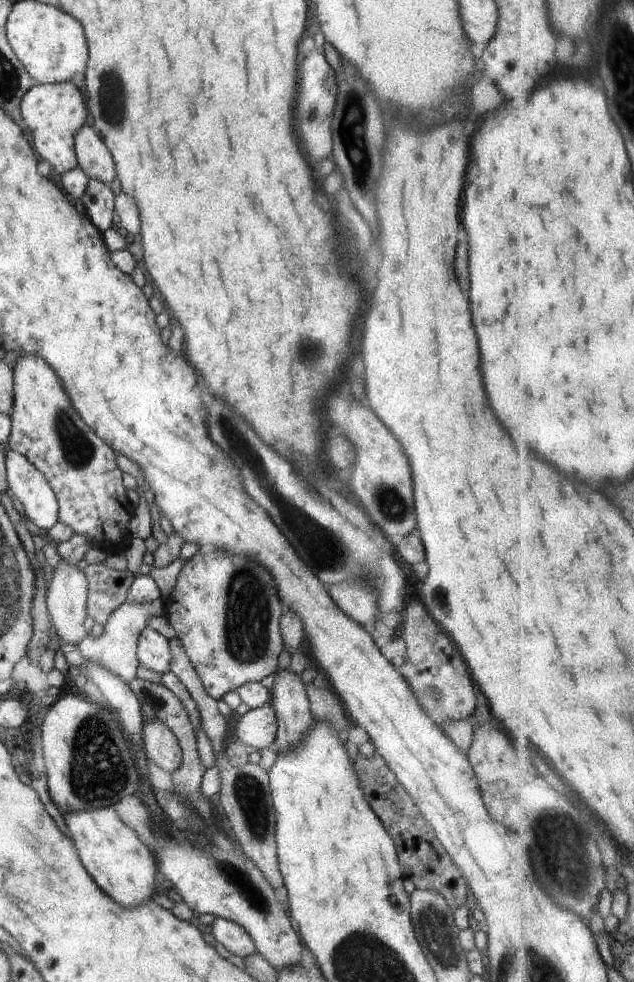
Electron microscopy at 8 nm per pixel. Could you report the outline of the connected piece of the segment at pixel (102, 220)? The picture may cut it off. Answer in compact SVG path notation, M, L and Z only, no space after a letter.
M89 178L86 192L81 200L85 208L84 214L100 233L112 227L116 217L115 196L109 185Z

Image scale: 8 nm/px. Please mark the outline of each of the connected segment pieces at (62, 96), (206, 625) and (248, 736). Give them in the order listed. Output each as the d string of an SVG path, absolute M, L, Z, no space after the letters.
M72 82L62 84L36 85L32 87L20 103L23 126L30 128L34 148L54 172L60 176L78 168L78 160L74 148L74 136L76 132L89 121L85 95Z
M215 549L208 555L197 552L180 570L174 590L165 601L166 619L176 632L190 664L194 666L204 690L219 701L228 692L237 691L248 682L259 682L279 670L278 658L284 642L280 634L280 619L284 608L276 592L274 578L246 556L230 556Z
M271 703L250 709L236 725L238 741L253 750L270 748L277 734L277 720Z

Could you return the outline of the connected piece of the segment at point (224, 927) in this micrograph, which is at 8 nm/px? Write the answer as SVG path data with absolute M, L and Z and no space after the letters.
M216 917L211 924L211 934L226 950L240 958L248 958L256 952L256 945L245 928L231 920Z

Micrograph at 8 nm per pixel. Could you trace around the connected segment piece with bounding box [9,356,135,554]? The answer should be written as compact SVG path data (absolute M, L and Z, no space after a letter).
M23 356L16 361L13 369L13 404L9 445L11 450L22 453L48 481L56 502L58 522L72 528L74 536L84 536L91 548L100 548L109 554L125 552L132 536L128 524L134 517L135 508L122 484L122 471L118 468L118 452L112 450L104 440L98 438L82 420L62 381L56 372L38 356Z

